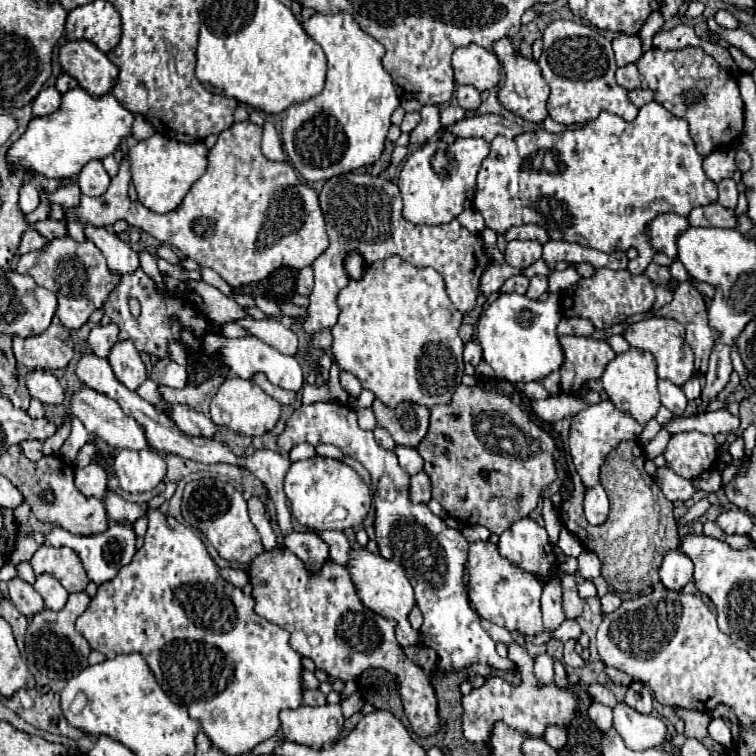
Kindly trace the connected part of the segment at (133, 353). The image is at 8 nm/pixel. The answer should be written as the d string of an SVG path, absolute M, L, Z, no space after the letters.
M129 340L117 342L107 360L109 360L117 380L123 382L129 390L137 390L137 386L141 386L141 382L147 380L147 368L145 368L137 348Z

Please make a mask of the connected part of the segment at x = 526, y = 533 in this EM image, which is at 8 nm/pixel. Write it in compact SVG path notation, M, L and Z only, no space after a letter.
M521 518L509 526L501 534L497 548L501 556L535 574L541 582L547 582L555 568L555 554L547 532L531 518Z

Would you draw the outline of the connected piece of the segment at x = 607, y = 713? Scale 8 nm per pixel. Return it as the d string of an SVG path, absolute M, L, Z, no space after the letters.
M597 702L591 703L588 709L588 715L592 724L599 731L608 730L613 723L612 708L603 706Z

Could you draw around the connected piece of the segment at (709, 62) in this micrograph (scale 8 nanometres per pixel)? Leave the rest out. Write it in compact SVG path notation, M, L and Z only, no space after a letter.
M691 46L677 52L651 48L639 58L637 68L643 89L653 90L655 100L663 108L667 108L675 118L689 122L689 132L701 156L735 146L735 138L743 130L743 102L739 96L739 86L737 80L709 54Z

